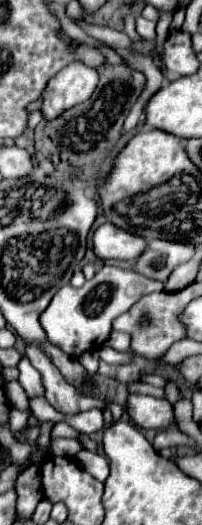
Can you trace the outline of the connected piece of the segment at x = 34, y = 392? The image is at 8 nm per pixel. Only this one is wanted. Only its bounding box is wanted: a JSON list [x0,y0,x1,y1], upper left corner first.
[18,356,44,400]

